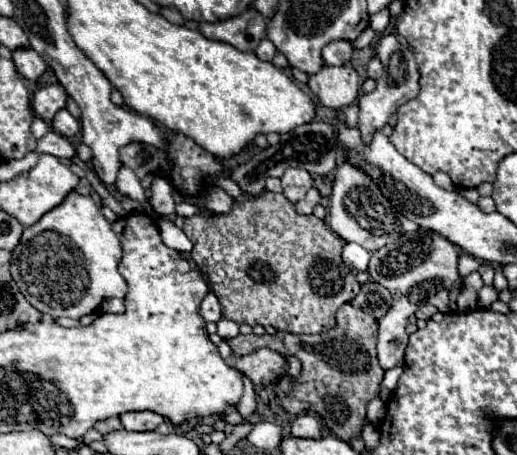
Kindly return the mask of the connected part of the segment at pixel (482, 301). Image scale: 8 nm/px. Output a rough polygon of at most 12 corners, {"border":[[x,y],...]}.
{"border":[[484,285],[478,293],[477,306],[488,310],[498,293]]}

